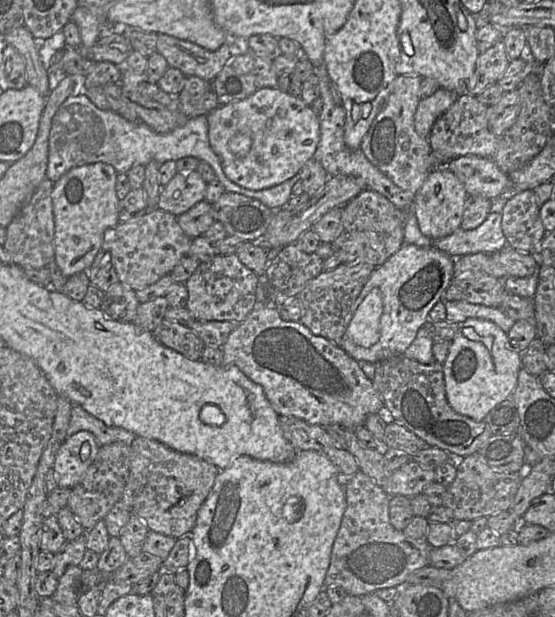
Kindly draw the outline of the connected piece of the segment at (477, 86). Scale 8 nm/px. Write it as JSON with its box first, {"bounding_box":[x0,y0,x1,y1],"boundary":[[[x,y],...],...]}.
{"bounding_box":[467,40,510,96],"boundary":[[[503,40],[480,53],[476,60],[474,74],[467,84],[467,93],[477,96],[488,86],[497,83],[508,68],[510,61]]]}

